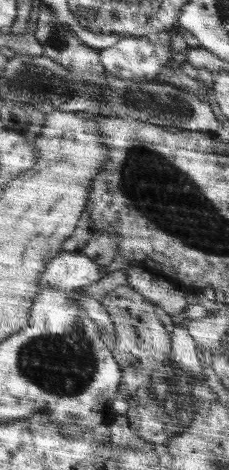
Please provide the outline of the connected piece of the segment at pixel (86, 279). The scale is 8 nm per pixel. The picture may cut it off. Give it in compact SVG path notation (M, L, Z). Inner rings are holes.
M63 251L48 265L41 293L44 290L76 291L78 288L103 281L106 275L106 267L98 265L96 260L90 259L82 251Z

